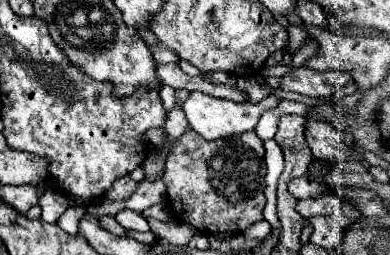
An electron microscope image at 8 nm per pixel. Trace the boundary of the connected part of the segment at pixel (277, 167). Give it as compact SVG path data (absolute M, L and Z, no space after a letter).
M274 139L266 141L266 167L268 167L268 173L266 173L266 209L264 209L264 217L270 219L272 231L280 233L280 221L278 221L278 215L276 215L276 185L278 185L278 177L284 169L284 155L282 155L280 145Z

